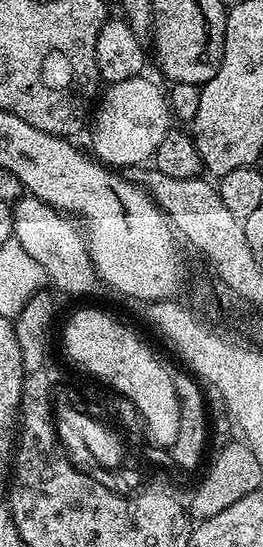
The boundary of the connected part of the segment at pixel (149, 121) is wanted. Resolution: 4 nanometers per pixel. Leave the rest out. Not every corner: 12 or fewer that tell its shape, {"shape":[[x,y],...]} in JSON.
{"shape":[[131,77],[103,92],[92,151],[149,162],[171,128],[163,88]]}

